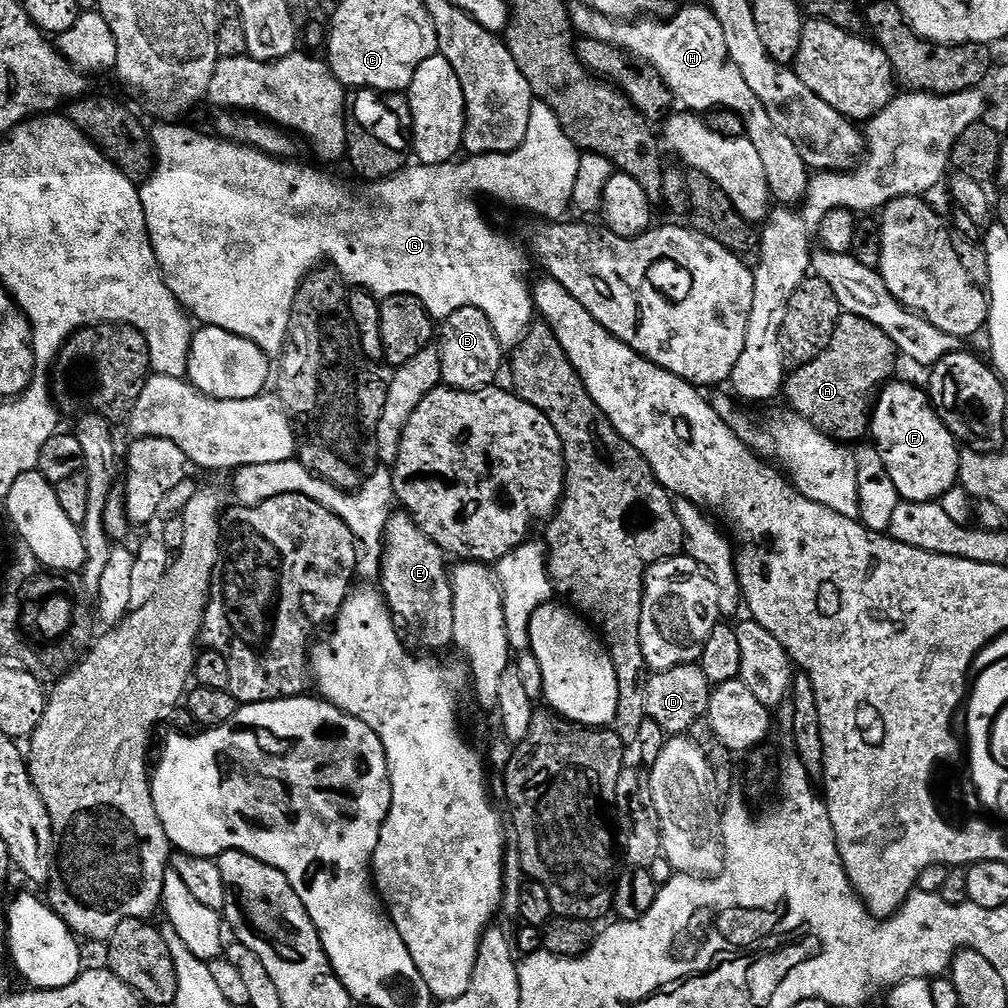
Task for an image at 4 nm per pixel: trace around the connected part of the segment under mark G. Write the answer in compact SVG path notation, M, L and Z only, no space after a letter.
M539 102L533 103L530 110L530 130L526 130L526 138L522 146L518 146L512 152L502 154L486 154L485 156L468 156L459 162L447 164L421 164L413 163L403 168L398 174L394 174L389 180L368 182L361 192L355 192L348 184L311 168L308 164L292 164L291 159L271 156L265 152L259 152L256 148L248 148L245 144L233 144L231 140L223 139L215 134L203 136L192 128L187 128L184 122L160 122L160 125L150 132L152 138L152 151L154 153L154 167L150 175L139 185L142 198L142 210L146 210L146 226L150 234L150 242L154 246L154 254L158 258L158 266L164 275L166 286L174 294L180 307L191 314L201 325L230 330L230 334L238 334L250 342L257 344L259 348L270 358L276 358L283 353L288 339L288 327L290 326L290 310L294 306L294 298L298 294L298 286L312 272L317 271L318 266L325 260L325 265L331 266L335 272L344 279L345 285L355 286L357 289L370 292L377 298L397 296L398 294L410 294L426 306L433 321L443 322L454 310L473 308L482 310L498 338L501 349L511 350L520 345L520 339L528 333L534 323L534 305L532 303L532 291L528 280L528 260L530 256L524 252L508 236L503 236L498 229L492 228L490 221L484 217L480 204L476 199L479 196L493 196L504 204L513 204L524 212L533 212L544 222L560 222L573 207L572 195L574 194L574 182L578 178L578 162L582 155L579 148L562 130L554 110L550 106Z

